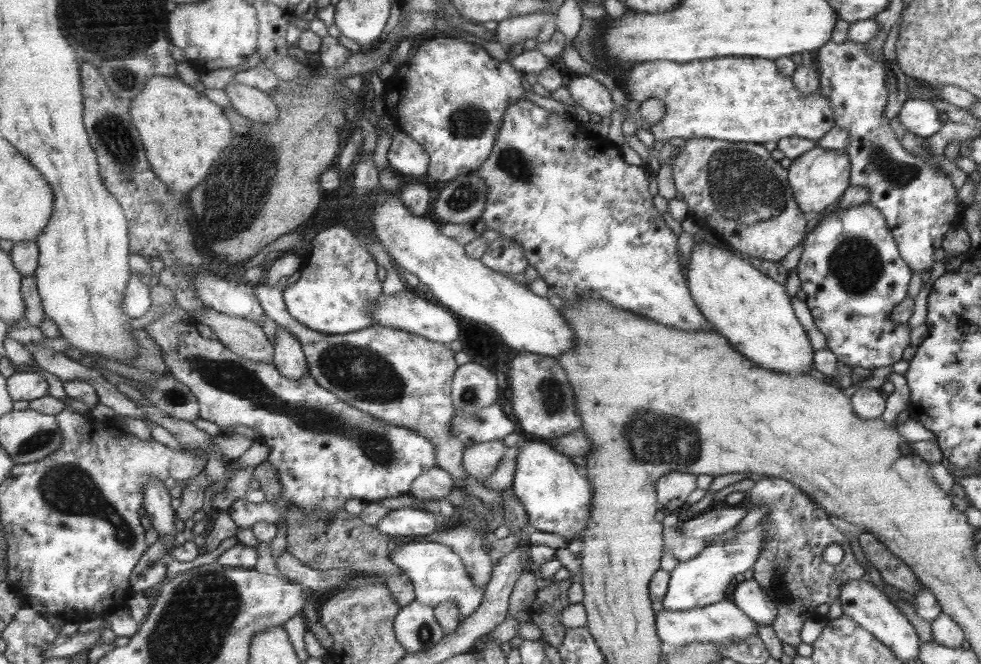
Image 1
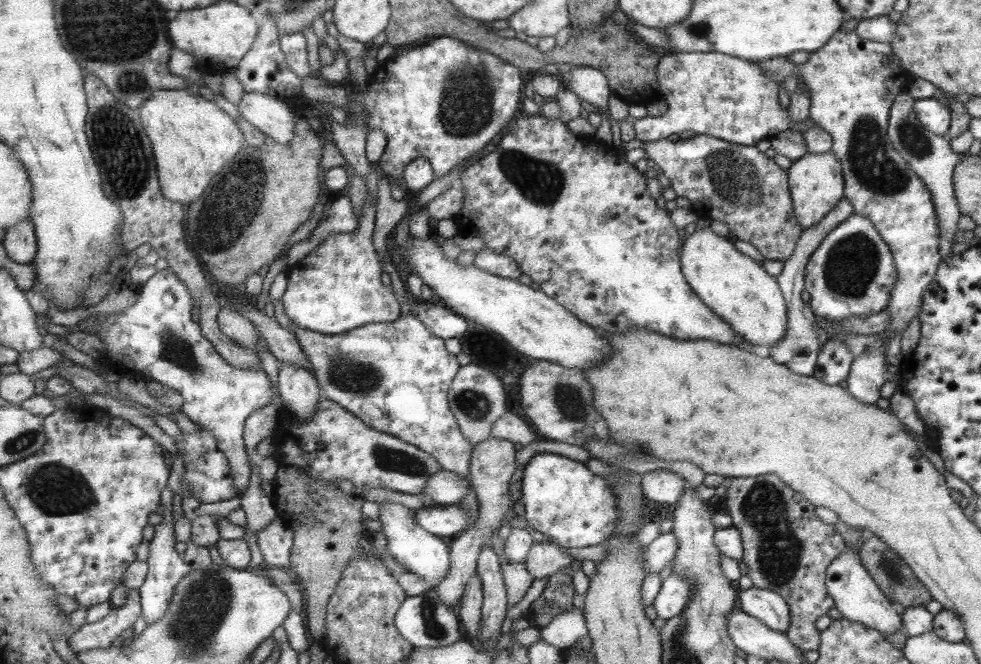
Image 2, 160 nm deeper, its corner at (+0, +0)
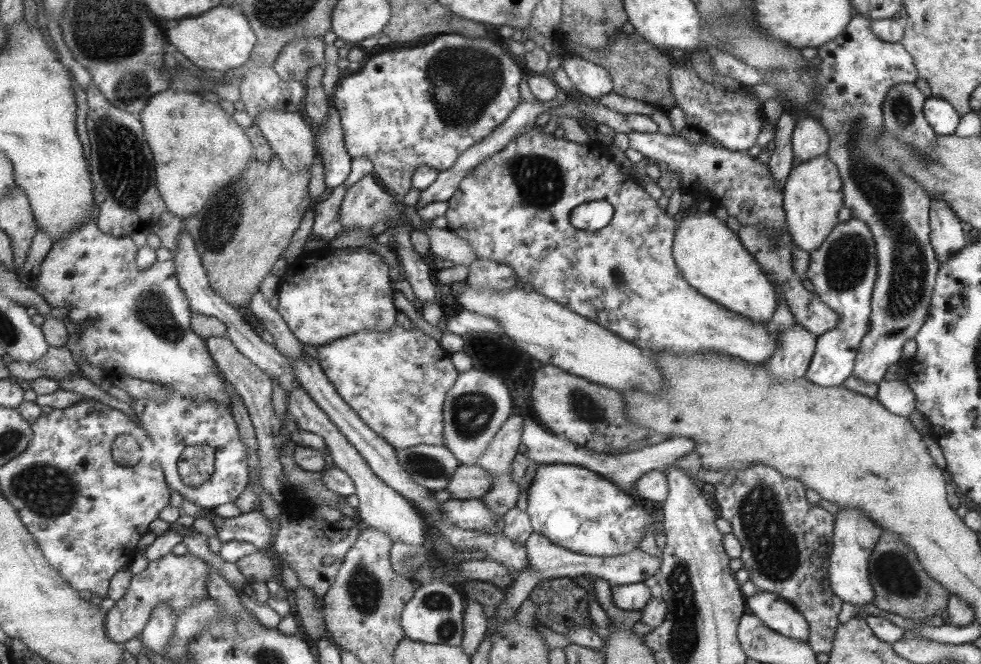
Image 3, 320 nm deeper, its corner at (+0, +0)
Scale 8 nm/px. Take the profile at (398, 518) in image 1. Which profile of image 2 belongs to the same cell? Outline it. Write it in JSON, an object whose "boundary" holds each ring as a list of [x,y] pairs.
{"boundary":[[[442,505],[441,508],[421,507],[414,511],[416,523],[433,536],[451,536],[463,532],[470,520],[467,510],[461,505]]]}

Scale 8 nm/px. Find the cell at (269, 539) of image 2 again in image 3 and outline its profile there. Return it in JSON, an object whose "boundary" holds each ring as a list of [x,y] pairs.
{"boundary":[[[251,510],[230,518],[213,515],[208,520],[212,521],[221,543],[232,540],[250,542],[259,550],[269,546],[269,542],[274,540],[280,529],[280,517],[271,522],[263,516],[261,510]]]}

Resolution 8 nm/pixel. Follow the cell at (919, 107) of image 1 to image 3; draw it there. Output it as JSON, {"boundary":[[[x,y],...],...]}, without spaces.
{"boundary":[[[929,96],[923,106],[924,117],[937,135],[953,135],[960,122],[957,110],[944,99]]]}

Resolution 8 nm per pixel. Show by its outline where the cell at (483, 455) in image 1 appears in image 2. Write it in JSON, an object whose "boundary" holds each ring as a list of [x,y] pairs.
{"boundary":[[[489,438],[472,447],[472,456],[468,464],[472,491],[476,494],[478,511],[474,523],[449,544],[449,566],[445,576],[440,580],[436,591],[443,601],[443,606],[457,610],[461,593],[467,581],[476,574],[476,560],[484,544],[489,544],[493,532],[501,526],[505,512],[512,508],[509,496],[509,481],[515,472],[516,450],[513,443],[501,438]]]}

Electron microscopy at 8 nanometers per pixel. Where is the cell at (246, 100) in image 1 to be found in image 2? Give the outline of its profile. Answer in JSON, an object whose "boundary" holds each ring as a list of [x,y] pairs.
{"boundary":[[[245,92],[238,107],[242,116],[267,136],[292,144],[298,120],[288,103],[263,92]]]}

